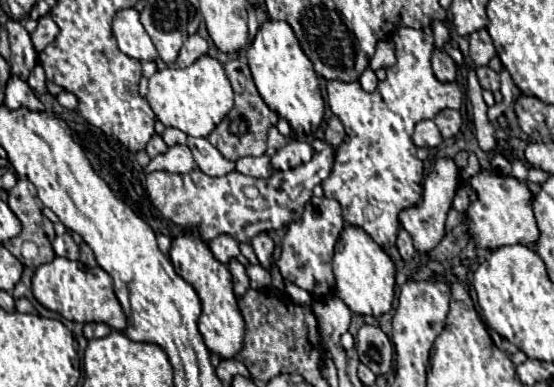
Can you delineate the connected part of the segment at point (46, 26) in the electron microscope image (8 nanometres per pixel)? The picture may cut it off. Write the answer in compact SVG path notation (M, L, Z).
M44 16L38 20L38 28L32 32L32 44L36 52L42 52L58 34L58 26L54 24L54 20L50 16Z

